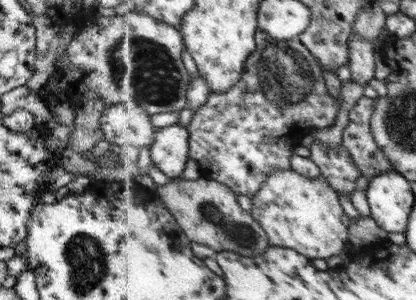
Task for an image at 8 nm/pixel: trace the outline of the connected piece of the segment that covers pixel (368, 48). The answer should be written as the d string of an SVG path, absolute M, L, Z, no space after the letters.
M359 34L351 40L351 63L348 65L352 70L352 80L360 84L370 84L370 80L376 78L376 50L374 44Z

